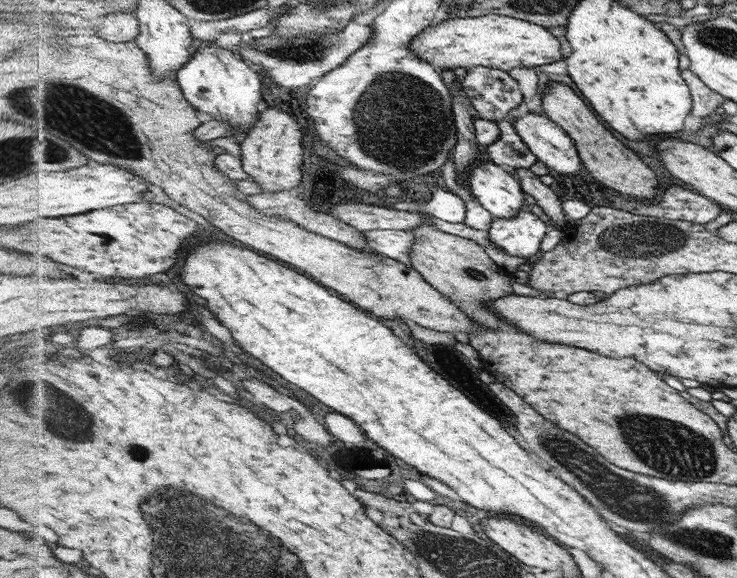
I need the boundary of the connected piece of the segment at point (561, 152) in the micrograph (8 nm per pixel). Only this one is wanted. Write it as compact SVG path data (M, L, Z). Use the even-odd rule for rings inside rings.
M529 112L512 121L532 155L560 175L575 176L581 172L581 158L573 137L546 115Z

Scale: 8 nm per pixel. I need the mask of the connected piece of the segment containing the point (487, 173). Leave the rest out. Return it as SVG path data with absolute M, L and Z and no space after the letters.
M482 159L469 175L472 195L494 218L511 220L524 210L523 189L502 166Z

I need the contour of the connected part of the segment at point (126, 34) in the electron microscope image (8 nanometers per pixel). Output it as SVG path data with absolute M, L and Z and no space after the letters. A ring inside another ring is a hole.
M114 12L100 19L97 24L100 36L110 42L136 41L142 32L140 18L134 12Z

